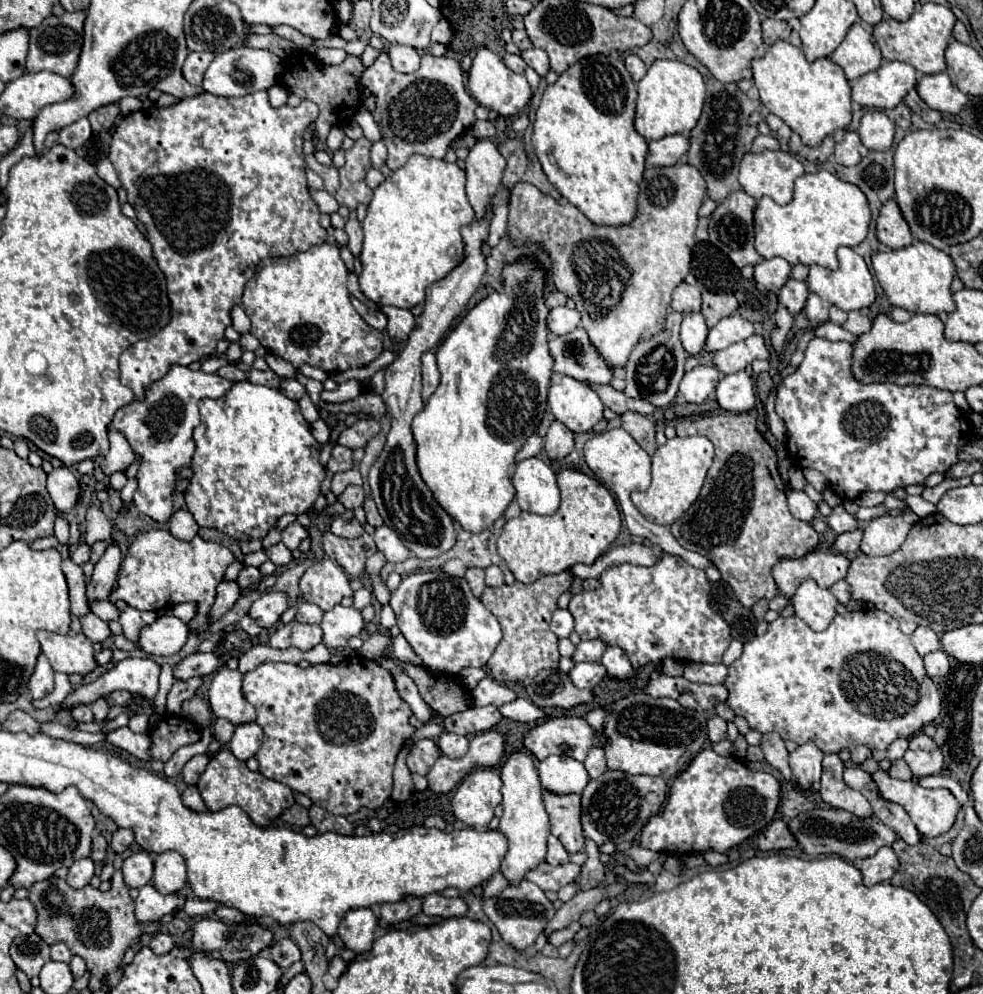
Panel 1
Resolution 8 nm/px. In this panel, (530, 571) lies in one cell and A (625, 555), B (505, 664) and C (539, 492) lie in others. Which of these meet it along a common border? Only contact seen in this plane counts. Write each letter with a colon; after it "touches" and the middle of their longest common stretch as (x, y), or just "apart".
A: touches (593, 562)
B: touches (541, 576)
C: touches (558, 505)

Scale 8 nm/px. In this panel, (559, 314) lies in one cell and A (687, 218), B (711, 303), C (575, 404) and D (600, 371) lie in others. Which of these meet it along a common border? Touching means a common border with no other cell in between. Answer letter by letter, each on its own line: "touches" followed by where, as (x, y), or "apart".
A: touches (580, 315)
B: apart
C: apart
D: touches (566, 333)

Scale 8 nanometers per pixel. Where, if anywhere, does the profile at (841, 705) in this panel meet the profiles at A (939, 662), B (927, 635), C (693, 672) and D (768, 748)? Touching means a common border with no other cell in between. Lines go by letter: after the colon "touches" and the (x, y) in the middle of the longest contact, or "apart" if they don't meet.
A: touches (926, 669)
B: touches (914, 646)
C: touches (726, 675)
D: touches (776, 732)

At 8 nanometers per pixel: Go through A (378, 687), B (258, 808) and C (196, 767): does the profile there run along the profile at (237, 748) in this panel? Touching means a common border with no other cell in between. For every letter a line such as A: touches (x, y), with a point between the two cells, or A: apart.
A: touches (262, 736)
B: touches (234, 754)
C: apart

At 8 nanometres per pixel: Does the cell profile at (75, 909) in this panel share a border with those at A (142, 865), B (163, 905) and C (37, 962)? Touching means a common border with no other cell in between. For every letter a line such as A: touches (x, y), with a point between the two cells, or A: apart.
A: touches (124, 879)
B: touches (137, 918)
C: touches (42, 938)

